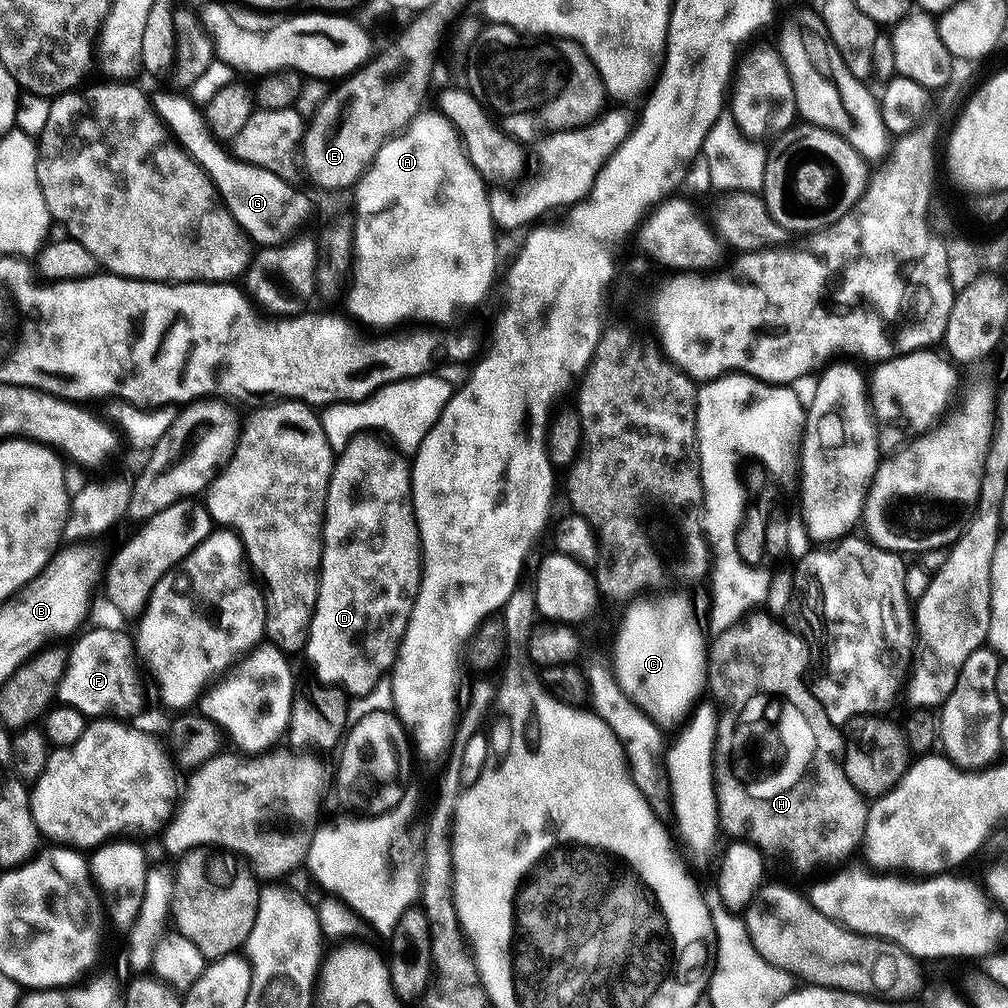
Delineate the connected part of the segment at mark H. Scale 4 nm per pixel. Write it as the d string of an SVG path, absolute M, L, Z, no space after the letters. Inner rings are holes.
M756 610L745 615L739 623L730 626L722 633L714 636L708 649L708 684L710 692L717 696L718 719L716 722L716 750L712 754L712 777L716 779L716 815L719 827L728 838L746 840L760 849L765 857L781 860L792 872L816 872L819 868L828 868L831 864L840 866L852 851L861 847L868 821L869 801L846 778L844 769L844 746L846 736L837 725L826 718L826 710L814 698L809 681L804 681L804 671L810 668L810 648L803 635L791 632L775 615L764 610Z

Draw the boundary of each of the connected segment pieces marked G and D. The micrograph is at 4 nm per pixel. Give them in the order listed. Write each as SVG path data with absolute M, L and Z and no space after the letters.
M160 92L151 97L152 106L160 119L168 126L177 144L188 153L192 159L200 163L200 167L211 178L212 184L220 194L220 199L230 210L230 214L240 224L240 228L249 241L256 246L275 246L283 244L295 237L301 231L300 227L312 216L312 204L304 192L299 192L295 183L278 178L270 170L262 170L253 164L247 164L237 160L231 151L226 150L225 145L217 141L216 137L208 130L208 123L204 121L204 113L197 105L193 104L187 95L179 96L176 92Z
M357 434L345 448L339 449L324 507L316 613L312 615L308 643L302 652L308 655L319 683L342 688L352 698L374 691L376 683L389 675L420 589L420 531L412 509L411 494L409 461L387 439L376 434Z

